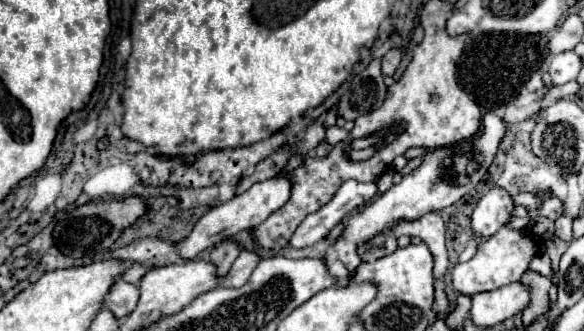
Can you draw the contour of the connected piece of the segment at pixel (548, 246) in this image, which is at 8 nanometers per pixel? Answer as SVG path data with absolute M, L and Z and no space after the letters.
M551 236L551 238L547 238L545 240L545 252L549 254L549 258L551 258L551 262L553 262L553 276L551 276L551 282L553 284L557 284L557 272L559 272L559 260L561 260L561 256L565 254L565 250L567 250L567 242L563 242L561 238L557 238L557 236Z

